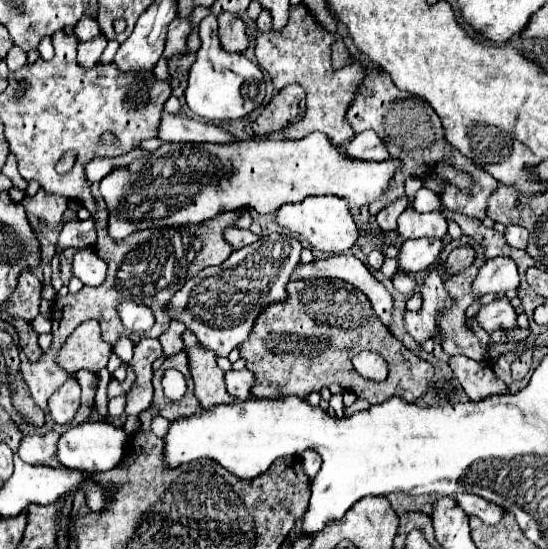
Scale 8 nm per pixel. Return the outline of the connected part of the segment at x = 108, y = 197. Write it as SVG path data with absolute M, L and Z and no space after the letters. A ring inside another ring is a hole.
M320 132L308 134L302 140L264 140L262 138L262 140L236 140L236 142L230 142L230 144L208 144L208 142L202 142L202 144L162 144L152 154L148 154L148 156L144 156L140 160L134 160L128 166L114 168L108 176L104 176L100 180L100 194L102 194L102 198L104 198L106 206L108 206L108 232L110 232L110 236L114 240L124 240L126 236L130 236L136 230L164 228L164 226L184 226L184 224L200 224L204 220L214 218L220 212L238 210L242 206L248 206L248 208L256 210L258 214L276 214L282 204L300 202L302 198L314 196L314 194L338 194L338 196L346 198L352 206L368 206L370 202L374 202L386 190L386 184L390 182L390 178L394 176L394 172L398 170L398 166L400 164L396 164L394 160L386 160L386 162L358 162L358 160L350 160L342 152L338 152L336 146L330 144L330 140L324 134L320 134Z

